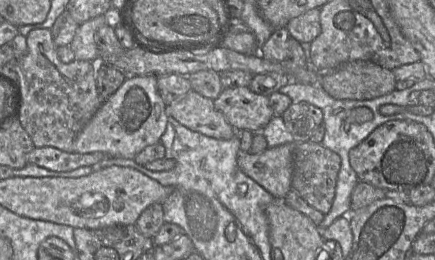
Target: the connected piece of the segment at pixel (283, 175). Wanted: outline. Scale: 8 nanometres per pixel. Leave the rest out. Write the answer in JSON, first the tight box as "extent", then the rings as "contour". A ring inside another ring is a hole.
{"extent":[239,142,295,199],"contour":[[[295,142],[267,148],[259,154],[240,154],[239,169],[257,182],[275,199],[284,199],[292,189]]]}

